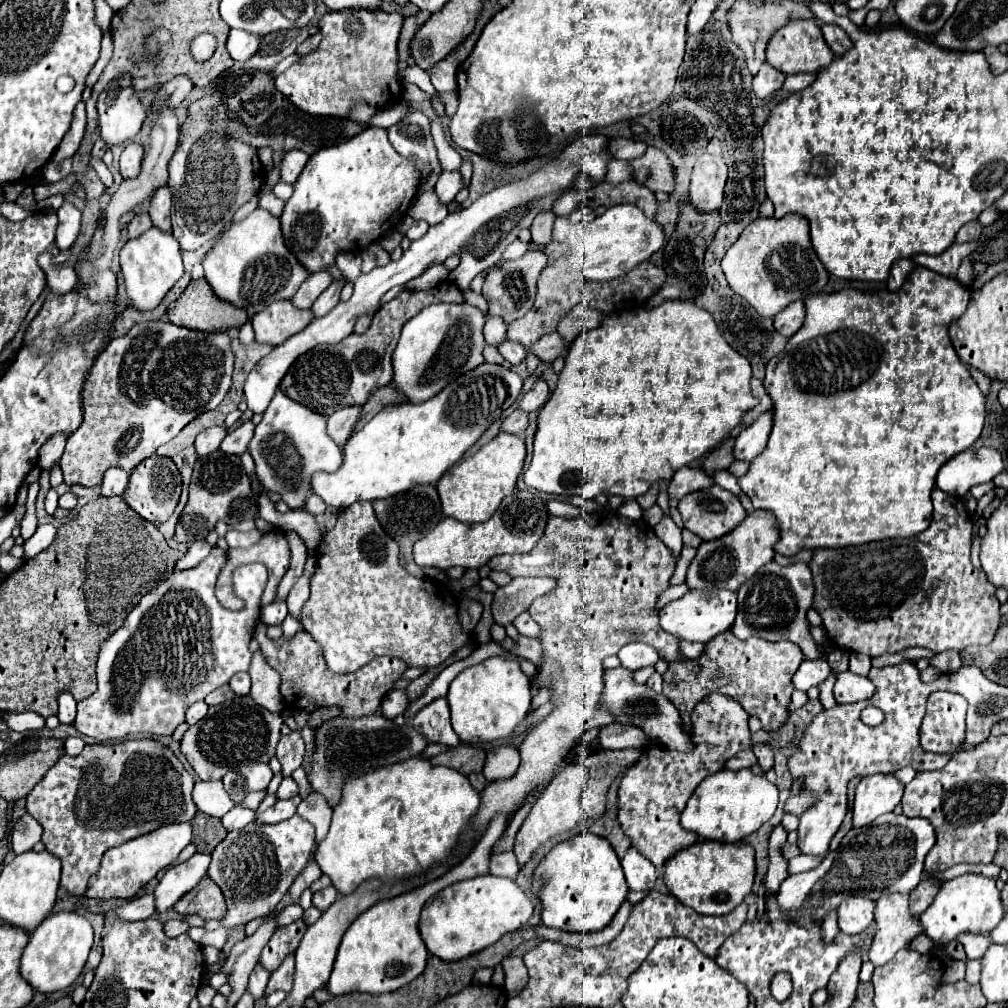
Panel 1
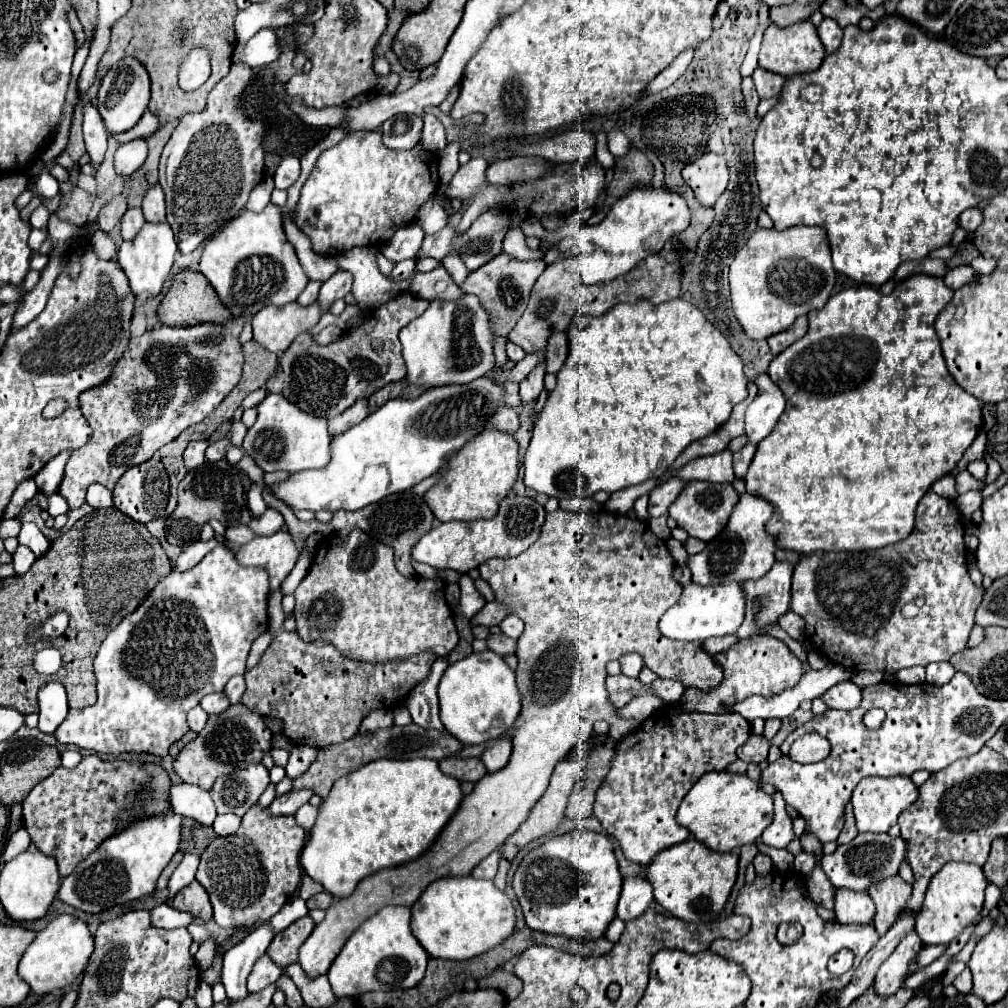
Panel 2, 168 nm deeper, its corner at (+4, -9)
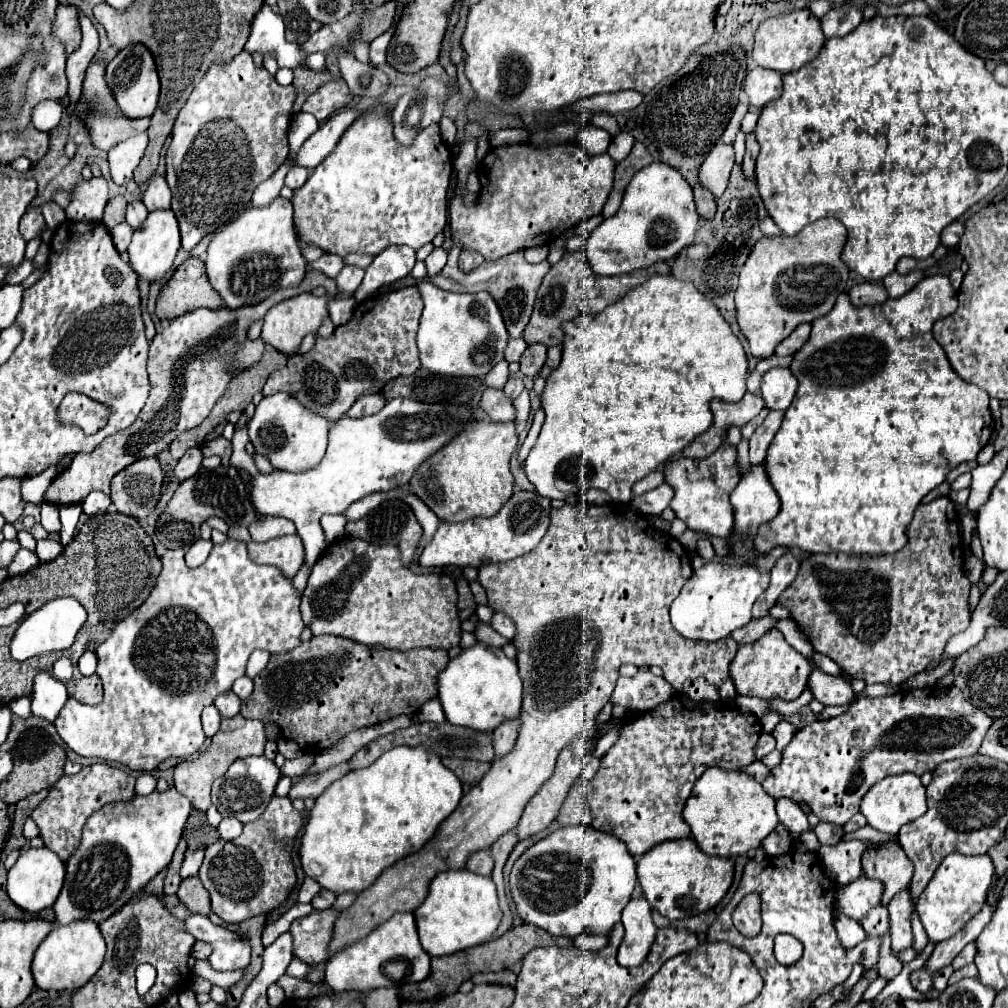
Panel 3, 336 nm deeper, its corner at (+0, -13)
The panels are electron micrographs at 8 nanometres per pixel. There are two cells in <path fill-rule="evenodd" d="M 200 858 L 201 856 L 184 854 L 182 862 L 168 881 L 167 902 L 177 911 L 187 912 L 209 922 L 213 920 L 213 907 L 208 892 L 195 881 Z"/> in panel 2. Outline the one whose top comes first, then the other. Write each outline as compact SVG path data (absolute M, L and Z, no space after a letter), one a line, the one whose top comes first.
M184 854L182 862L172 873L167 884L167 902L172 902L175 895L184 887L188 887L189 883L195 880L195 873L198 870L201 856L193 854Z
M194 880L184 890L180 890L170 904L177 911L187 912L202 921L213 920L213 907L208 892L198 881Z

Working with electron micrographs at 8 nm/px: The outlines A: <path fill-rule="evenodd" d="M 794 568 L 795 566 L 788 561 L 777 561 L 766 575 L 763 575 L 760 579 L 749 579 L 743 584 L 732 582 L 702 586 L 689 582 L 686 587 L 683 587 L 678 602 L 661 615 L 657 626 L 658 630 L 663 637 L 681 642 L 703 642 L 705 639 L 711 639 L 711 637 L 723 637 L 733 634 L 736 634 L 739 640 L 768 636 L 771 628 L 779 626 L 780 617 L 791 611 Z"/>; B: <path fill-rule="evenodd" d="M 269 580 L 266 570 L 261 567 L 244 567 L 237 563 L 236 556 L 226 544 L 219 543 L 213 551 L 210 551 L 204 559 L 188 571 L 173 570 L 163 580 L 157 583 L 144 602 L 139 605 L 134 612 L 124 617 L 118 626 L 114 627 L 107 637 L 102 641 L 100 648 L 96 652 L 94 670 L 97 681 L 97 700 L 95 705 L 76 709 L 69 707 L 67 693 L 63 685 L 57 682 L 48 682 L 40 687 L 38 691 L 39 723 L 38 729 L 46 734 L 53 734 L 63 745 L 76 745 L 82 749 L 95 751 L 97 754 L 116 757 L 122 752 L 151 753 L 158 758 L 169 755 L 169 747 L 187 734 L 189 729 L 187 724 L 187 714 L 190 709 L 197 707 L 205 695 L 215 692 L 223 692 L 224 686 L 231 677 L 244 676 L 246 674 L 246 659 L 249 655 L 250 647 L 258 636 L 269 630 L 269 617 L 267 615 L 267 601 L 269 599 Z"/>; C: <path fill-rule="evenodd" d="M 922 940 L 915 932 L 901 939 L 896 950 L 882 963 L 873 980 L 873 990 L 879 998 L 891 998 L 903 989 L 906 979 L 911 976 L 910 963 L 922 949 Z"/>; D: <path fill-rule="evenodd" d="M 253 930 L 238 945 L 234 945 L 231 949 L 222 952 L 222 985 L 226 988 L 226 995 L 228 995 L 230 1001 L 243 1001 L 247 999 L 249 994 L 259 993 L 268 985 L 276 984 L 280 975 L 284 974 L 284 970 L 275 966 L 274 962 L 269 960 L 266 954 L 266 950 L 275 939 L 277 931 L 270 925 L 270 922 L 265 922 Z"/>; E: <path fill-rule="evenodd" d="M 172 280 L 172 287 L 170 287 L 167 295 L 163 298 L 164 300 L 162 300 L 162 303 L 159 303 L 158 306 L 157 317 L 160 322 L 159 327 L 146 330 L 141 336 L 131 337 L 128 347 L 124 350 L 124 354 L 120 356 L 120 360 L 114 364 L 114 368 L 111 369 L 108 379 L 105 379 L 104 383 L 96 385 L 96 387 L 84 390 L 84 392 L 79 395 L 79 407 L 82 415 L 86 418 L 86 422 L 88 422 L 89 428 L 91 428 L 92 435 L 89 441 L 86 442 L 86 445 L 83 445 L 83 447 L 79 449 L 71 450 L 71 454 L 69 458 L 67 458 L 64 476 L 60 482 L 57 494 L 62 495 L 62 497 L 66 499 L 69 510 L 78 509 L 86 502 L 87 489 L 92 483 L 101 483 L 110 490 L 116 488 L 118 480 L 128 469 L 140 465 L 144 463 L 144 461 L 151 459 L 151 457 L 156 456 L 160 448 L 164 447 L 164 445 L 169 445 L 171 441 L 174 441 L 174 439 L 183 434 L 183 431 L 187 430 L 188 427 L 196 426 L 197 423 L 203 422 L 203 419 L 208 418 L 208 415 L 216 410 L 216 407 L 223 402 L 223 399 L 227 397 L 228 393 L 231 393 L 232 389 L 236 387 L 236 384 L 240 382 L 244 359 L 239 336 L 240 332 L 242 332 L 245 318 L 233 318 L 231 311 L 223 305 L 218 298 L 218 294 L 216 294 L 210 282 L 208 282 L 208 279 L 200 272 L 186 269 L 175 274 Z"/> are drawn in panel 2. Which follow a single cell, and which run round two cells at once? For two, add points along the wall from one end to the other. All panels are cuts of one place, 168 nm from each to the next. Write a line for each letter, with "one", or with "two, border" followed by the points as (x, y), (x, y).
A: two, border (742, 584), (744, 614), (735, 633)
B: two, border (70, 707), (67, 710), (67, 715), (55, 729), (54, 733)
C: one
D: two, border (265, 954), (249, 971), (246, 980), (246, 988), (249, 993)
E: two, border (232, 318), (223, 324), (210, 322), (202, 322), (191, 326), (160, 324)

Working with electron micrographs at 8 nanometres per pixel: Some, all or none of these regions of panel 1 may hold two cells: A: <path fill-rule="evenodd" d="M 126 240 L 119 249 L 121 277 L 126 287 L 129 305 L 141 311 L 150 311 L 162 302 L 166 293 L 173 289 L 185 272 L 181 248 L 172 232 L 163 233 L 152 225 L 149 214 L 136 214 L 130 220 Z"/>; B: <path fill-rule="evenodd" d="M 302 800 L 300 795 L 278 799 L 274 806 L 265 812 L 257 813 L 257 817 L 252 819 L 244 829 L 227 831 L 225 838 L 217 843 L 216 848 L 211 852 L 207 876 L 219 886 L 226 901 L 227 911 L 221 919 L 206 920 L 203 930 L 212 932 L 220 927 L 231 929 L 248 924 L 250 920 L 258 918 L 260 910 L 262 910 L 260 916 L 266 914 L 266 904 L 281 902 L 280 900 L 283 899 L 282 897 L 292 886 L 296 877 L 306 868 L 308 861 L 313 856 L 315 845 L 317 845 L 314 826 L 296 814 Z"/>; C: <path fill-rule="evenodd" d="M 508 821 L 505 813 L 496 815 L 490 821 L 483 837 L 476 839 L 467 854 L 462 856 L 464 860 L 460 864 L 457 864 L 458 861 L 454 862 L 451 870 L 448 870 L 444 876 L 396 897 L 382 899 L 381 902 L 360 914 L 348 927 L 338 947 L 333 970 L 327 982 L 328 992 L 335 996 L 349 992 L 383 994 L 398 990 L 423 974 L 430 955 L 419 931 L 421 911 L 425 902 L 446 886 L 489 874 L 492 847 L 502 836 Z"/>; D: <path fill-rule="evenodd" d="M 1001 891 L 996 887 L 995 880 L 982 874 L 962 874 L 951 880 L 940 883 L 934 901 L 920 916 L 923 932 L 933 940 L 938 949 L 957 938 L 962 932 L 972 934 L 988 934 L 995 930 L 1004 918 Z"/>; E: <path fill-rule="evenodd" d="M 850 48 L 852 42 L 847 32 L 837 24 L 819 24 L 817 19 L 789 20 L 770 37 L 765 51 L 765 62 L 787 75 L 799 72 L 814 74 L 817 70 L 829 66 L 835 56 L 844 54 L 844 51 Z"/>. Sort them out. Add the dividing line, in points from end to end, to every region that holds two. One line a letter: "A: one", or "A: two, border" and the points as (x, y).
A: two, border (153, 225), (135, 237), (126, 239)
B: two, border (295, 814), (275, 823), (263, 823), (255, 818)
C: one
D: one
E: two, border (820, 24), (820, 31), (824, 41), (835, 55)

